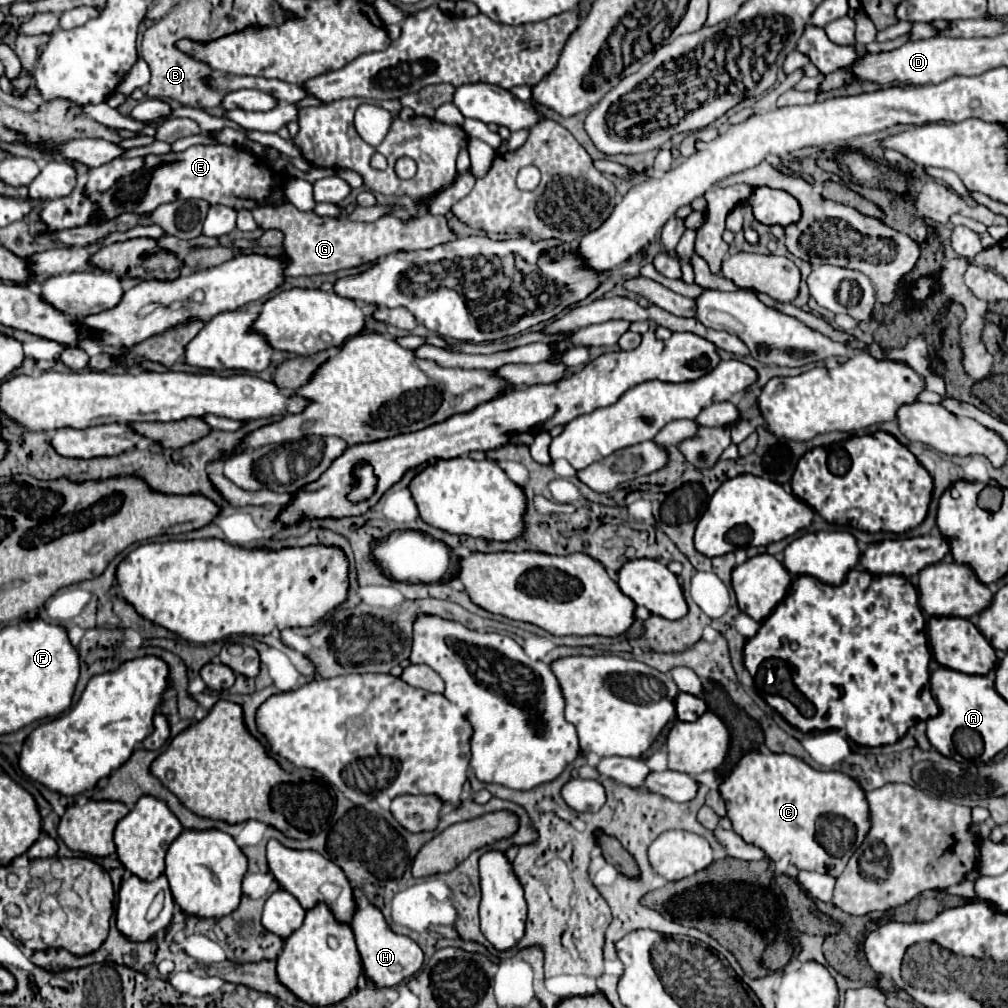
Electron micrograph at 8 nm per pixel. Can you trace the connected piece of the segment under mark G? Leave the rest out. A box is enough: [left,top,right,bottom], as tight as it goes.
[251,202,455,276]

